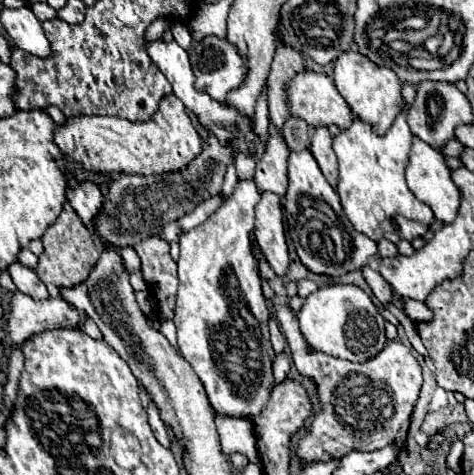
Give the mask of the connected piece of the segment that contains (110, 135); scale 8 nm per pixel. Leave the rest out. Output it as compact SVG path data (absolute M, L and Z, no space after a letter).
M174 93L160 101L160 109L150 121L132 123L120 117L72 117L66 125L56 129L54 141L68 157L76 157L86 169L98 173L174 173L186 169L202 151L202 139L194 129L184 103Z

